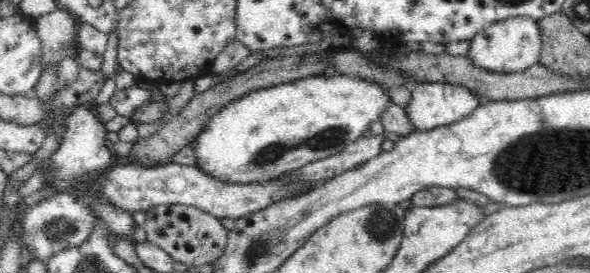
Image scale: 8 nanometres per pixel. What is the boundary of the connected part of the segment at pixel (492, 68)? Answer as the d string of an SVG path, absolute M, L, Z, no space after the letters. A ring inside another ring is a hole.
M515 16L479 31L470 41L471 48L467 53L472 63L491 73L519 73L540 64L543 40L537 20L530 17Z

